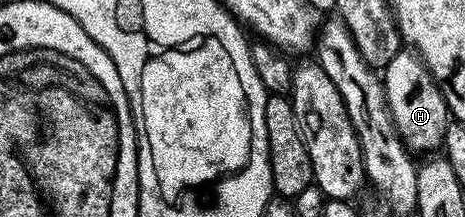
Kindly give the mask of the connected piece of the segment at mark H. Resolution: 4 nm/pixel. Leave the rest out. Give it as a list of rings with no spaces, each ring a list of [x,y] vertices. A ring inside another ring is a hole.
[[[403,47],[393,60],[381,70],[381,80],[385,91],[385,103],[393,119],[393,127],[403,141],[403,146],[415,155],[431,155],[447,139],[449,114],[445,95],[441,95],[439,85],[431,78],[431,72],[418,53]]]

